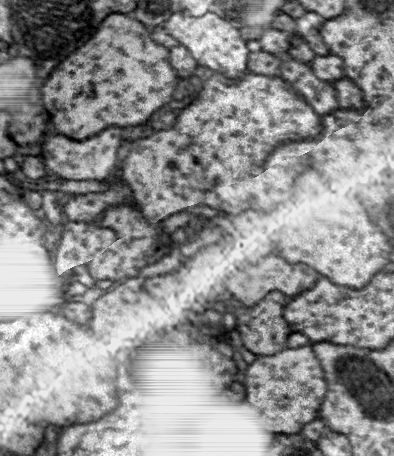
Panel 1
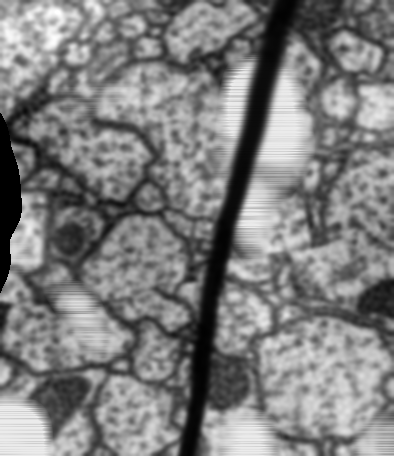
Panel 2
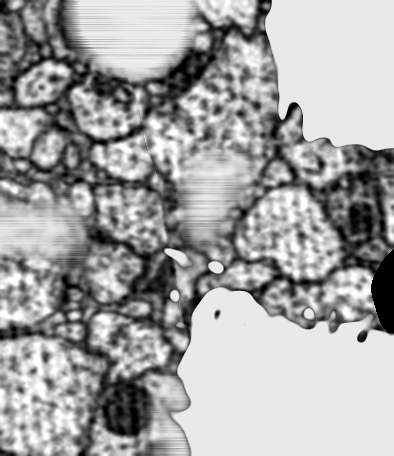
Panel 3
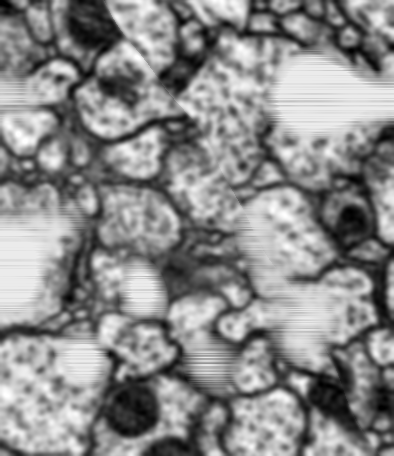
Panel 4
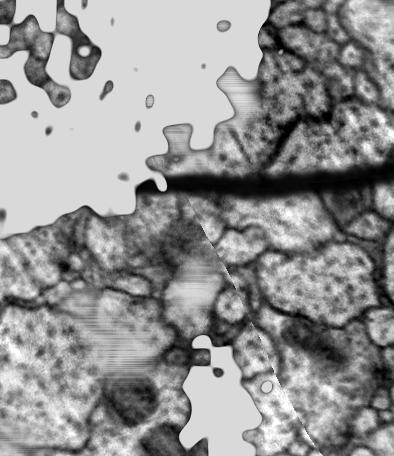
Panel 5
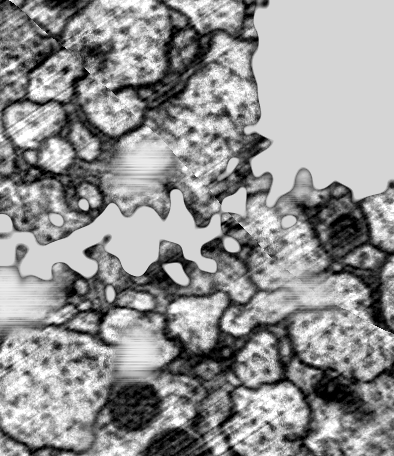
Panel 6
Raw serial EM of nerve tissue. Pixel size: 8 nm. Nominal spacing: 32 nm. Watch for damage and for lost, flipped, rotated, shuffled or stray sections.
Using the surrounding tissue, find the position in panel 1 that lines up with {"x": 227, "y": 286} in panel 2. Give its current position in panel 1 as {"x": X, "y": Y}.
{"x": 134, "y": 285}

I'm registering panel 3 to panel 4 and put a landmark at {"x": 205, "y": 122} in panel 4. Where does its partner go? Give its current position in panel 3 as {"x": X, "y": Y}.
{"x": 211, "y": 121}

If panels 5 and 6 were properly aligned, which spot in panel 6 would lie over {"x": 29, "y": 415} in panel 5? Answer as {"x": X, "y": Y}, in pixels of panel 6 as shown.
{"x": 34, "y": 416}

